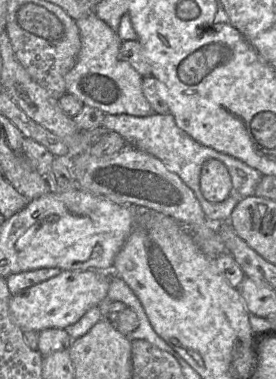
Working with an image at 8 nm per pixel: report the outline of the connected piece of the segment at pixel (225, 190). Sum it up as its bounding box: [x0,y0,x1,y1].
[200,159,234,203]

